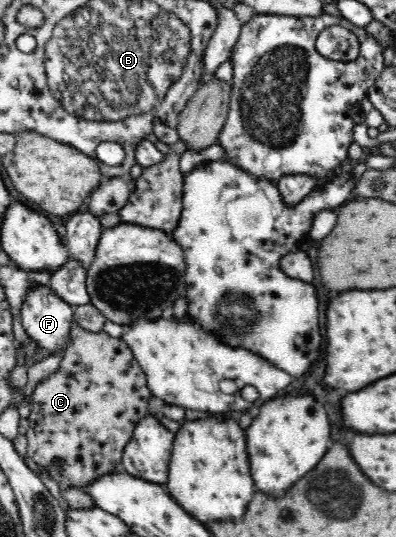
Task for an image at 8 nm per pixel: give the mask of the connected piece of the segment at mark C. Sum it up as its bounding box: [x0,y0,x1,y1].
[27,320,153,488]

